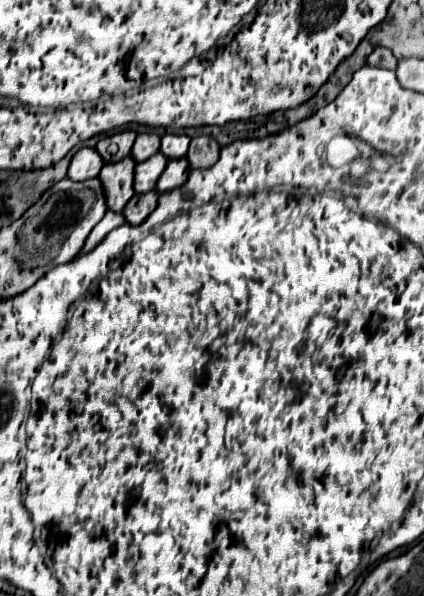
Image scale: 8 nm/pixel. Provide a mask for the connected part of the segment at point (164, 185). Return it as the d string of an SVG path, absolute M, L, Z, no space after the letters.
M186 159L168 161L164 173L156 183L156 191L166 193L168 189L178 189L186 179L188 179L188 161Z

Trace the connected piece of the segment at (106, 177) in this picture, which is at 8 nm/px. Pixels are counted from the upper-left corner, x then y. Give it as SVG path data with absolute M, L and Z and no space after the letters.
M126 157L118 163L106 163L98 175L102 189L104 189L104 197L106 197L106 207L110 211L120 213L124 209L124 205L130 201L130 197L134 195L132 183L134 183L134 159Z

